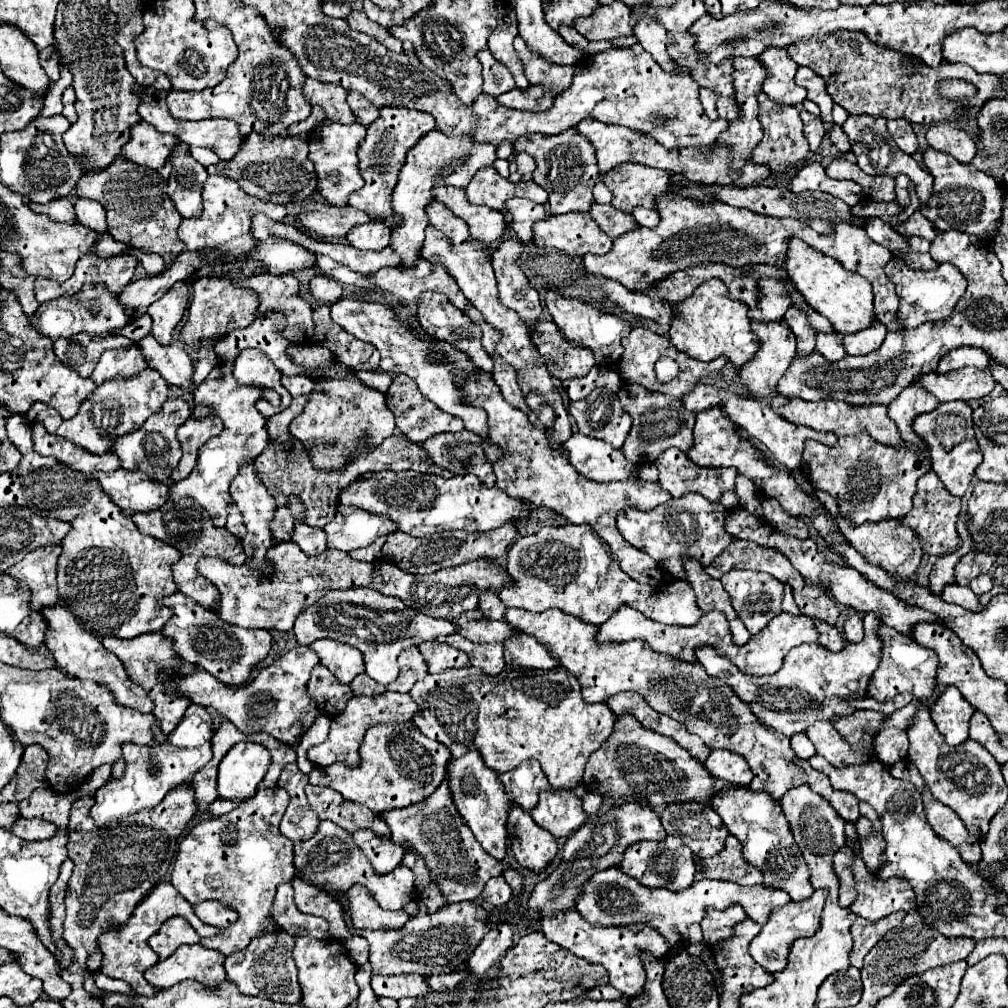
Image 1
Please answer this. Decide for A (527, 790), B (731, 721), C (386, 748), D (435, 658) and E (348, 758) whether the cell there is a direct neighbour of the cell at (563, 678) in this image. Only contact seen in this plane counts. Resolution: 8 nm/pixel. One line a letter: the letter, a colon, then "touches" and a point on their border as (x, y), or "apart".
A: touches (535, 762)
B: touches (580, 686)
C: touches (433, 739)
D: touches (445, 669)
E: touches (416, 703)

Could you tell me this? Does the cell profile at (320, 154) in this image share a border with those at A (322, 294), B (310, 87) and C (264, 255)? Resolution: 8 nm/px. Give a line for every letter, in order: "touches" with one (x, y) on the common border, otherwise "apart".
A: apart
B: touches (340, 122)
C: apart

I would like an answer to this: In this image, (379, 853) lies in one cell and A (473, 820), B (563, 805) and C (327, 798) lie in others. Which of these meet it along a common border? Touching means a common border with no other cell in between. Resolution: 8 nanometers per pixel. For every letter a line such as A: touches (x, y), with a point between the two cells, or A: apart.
A: apart
B: apart
C: touches (372, 831)

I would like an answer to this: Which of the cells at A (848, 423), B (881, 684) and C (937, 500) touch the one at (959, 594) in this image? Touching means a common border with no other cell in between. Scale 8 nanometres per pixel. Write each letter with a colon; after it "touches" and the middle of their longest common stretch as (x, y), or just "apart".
A: apart
B: apart
C: apart

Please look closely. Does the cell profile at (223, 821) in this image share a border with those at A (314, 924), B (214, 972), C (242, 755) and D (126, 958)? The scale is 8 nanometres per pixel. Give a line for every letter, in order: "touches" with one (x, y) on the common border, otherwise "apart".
A: touches (273, 903)
B: touches (213, 949)
C: touches (250, 797)
D: touches (180, 894)

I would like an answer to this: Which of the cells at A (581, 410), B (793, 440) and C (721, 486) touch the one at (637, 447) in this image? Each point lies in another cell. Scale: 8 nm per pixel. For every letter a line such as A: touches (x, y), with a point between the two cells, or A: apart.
A: touches (628, 415)
B: touches (686, 407)
C: touches (670, 447)

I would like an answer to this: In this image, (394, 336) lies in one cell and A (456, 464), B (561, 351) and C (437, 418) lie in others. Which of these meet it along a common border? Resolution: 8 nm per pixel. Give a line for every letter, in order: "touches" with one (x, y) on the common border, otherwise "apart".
A: touches (481, 444)
B: apart
C: touches (429, 399)

